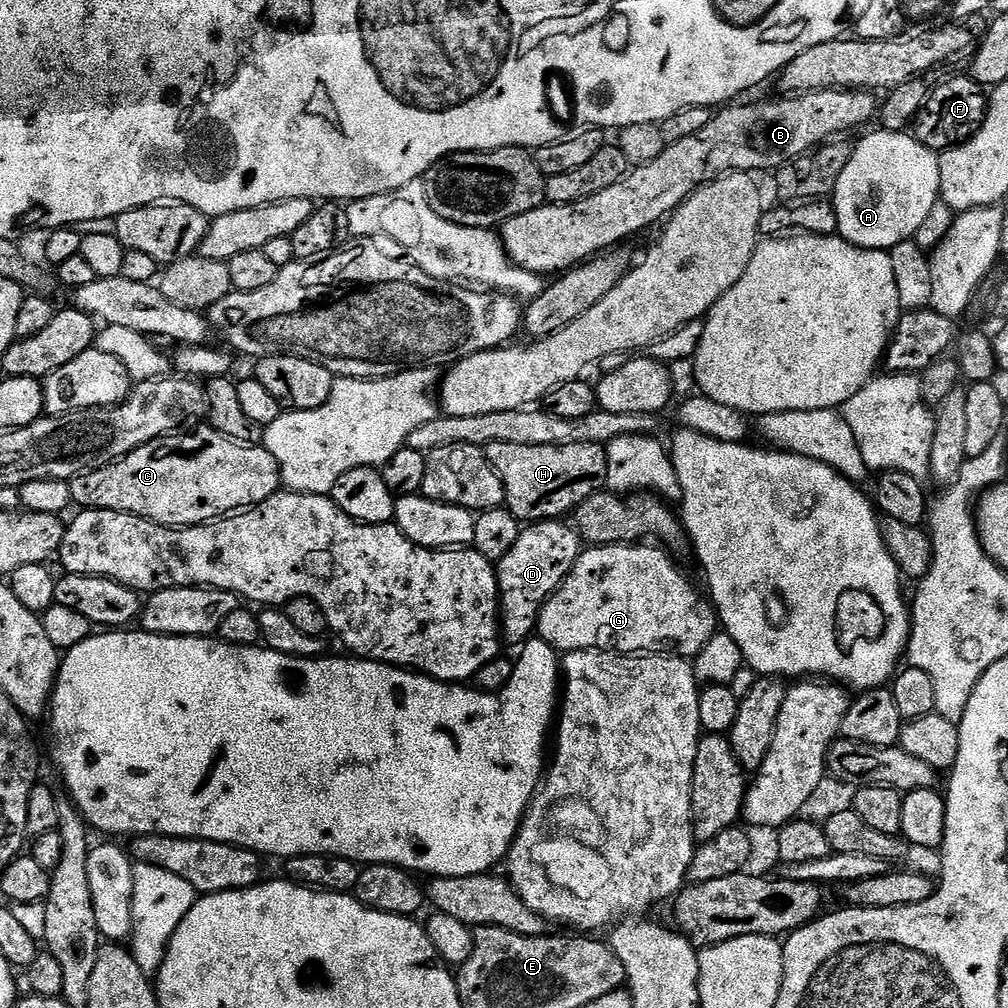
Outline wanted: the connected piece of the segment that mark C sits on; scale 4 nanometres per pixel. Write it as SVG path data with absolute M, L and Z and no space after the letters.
M210 426L203 427L196 428L193 432L181 431L179 434L159 436L138 446L113 464L103 464L100 468L73 476L70 481L72 504L81 509L101 508L134 514L167 528L189 528L252 508L281 491L280 467L266 449L262 446L239 444L237 440L218 434Z

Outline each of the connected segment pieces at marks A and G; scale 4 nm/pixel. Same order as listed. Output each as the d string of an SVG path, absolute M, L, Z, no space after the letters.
M876 130L852 149L850 162L846 162L846 170L842 170L842 178L838 178L834 193L834 203L838 214L838 235L859 248L882 248L896 250L903 240L911 241L916 235L918 226L934 210L940 200L940 157L922 142L902 132L885 132Z
M652 542L585 547L568 577L544 603L540 620L536 624L539 639L560 654L599 650L695 658L698 650L702 650L702 646L706 646L706 642L710 642L710 638L716 635L718 617L716 609L707 599L700 600L700 592L692 585L691 578L671 558L673 559L663 547Z

